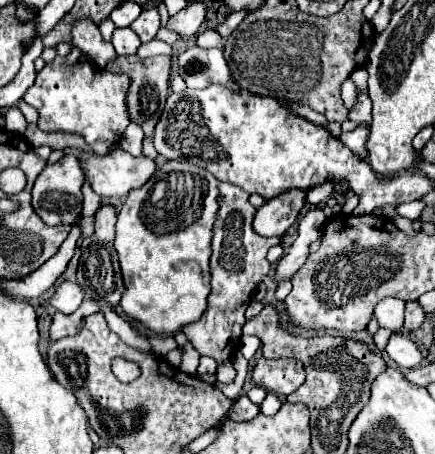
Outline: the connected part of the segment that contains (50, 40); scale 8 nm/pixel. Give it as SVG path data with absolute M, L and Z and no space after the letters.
M54 27L48 35L42 37L44 47L56 47L62 41L72 41L70 37L70 27Z

